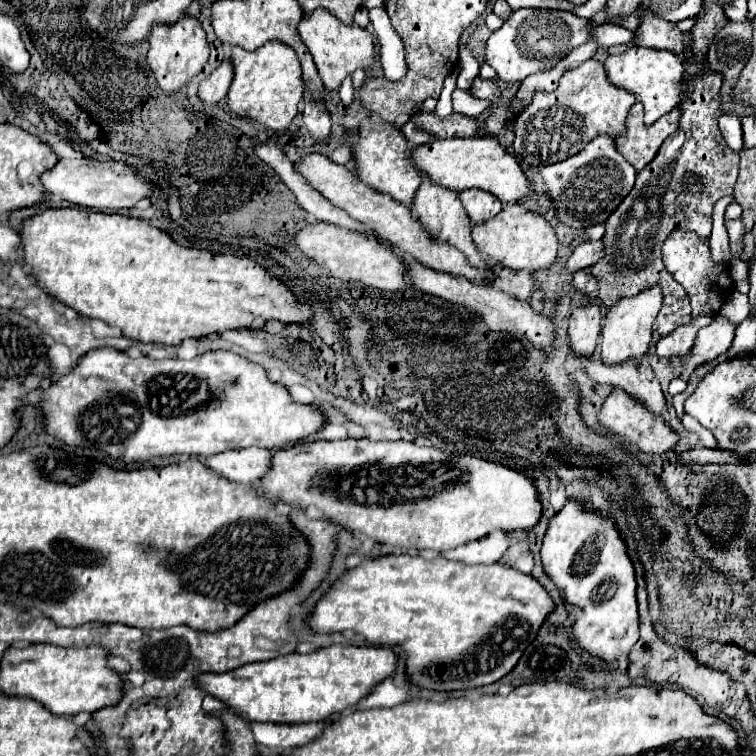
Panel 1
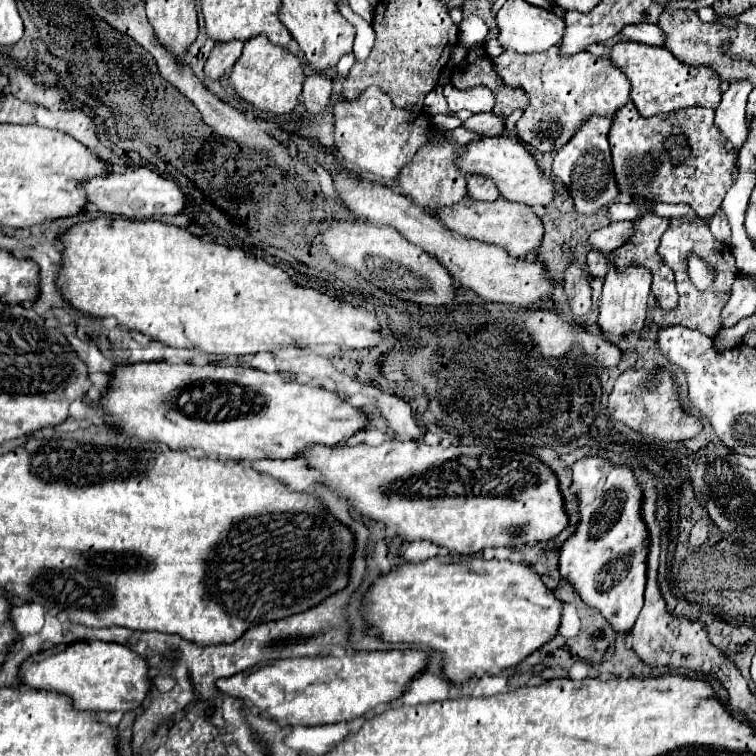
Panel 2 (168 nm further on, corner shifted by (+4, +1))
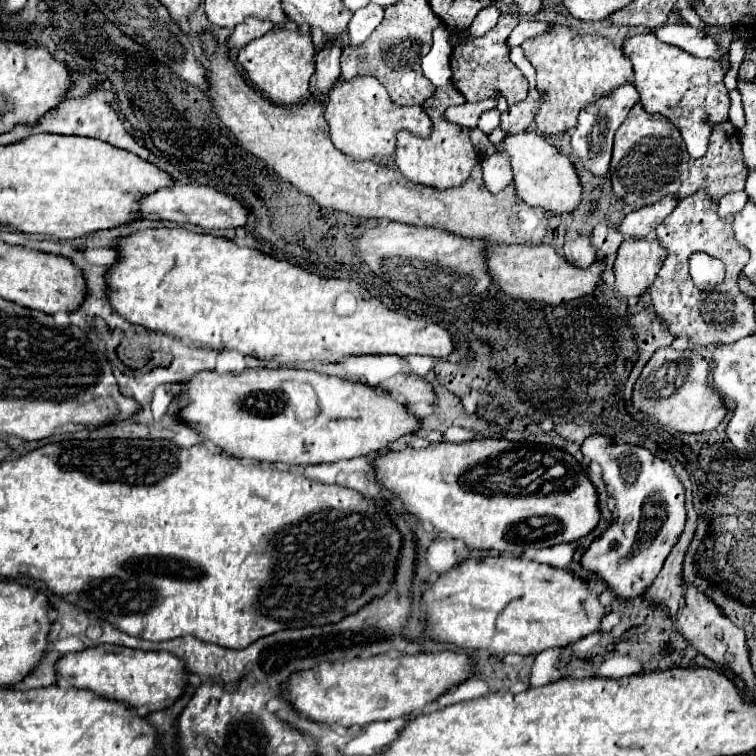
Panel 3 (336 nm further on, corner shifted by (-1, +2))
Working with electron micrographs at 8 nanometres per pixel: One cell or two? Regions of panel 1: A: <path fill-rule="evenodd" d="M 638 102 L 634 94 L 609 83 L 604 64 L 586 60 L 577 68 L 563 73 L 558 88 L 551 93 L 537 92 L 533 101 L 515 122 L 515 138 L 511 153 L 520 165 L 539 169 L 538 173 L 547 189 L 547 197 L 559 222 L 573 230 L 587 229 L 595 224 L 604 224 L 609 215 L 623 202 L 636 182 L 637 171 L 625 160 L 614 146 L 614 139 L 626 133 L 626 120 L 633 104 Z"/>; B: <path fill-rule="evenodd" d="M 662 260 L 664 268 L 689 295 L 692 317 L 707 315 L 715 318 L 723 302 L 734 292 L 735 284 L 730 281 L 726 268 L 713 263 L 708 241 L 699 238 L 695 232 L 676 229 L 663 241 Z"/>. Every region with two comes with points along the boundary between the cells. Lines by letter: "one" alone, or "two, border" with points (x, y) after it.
A: two, border (613, 139), (608, 135), (596, 135), (577, 153), (538, 168)
B: one

